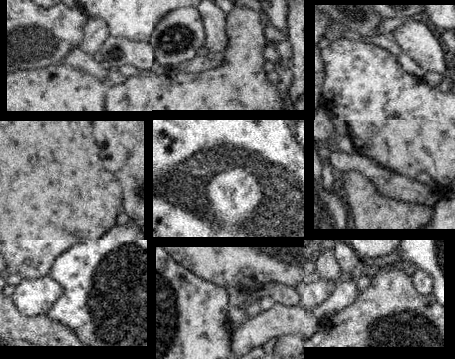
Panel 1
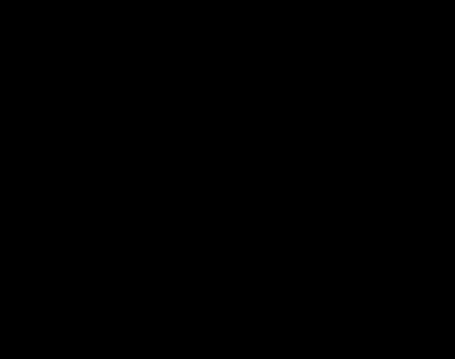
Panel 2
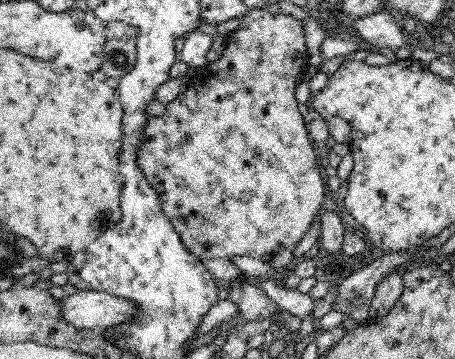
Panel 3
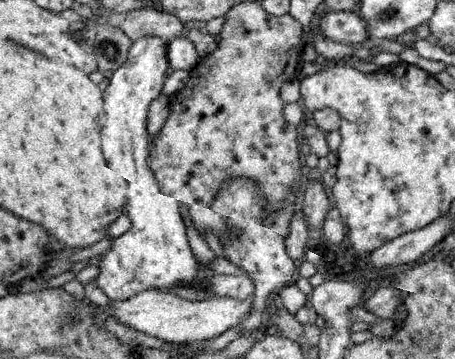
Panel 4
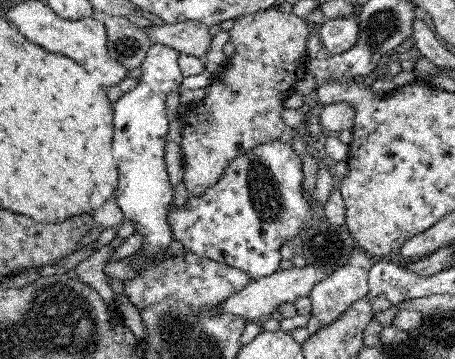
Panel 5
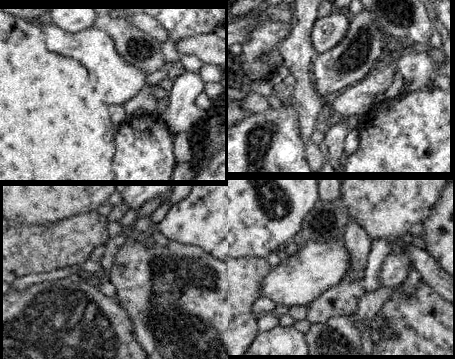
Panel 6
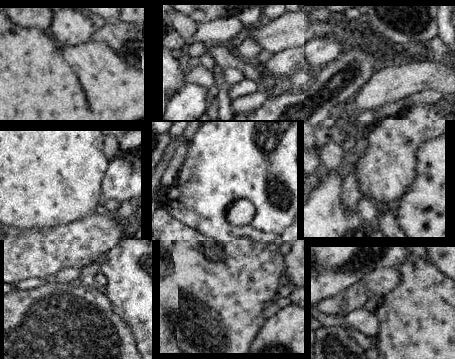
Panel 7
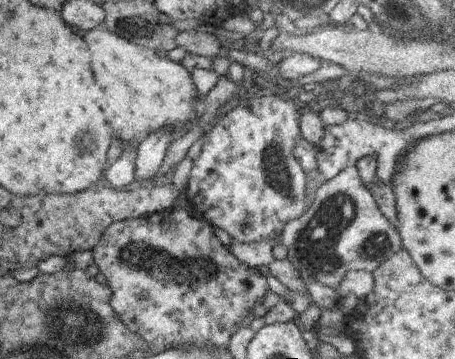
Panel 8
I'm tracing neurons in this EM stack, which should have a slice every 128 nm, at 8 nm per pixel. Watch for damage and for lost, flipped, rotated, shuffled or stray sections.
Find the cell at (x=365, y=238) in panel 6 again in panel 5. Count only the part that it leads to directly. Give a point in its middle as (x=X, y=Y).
(x=328, y=300)

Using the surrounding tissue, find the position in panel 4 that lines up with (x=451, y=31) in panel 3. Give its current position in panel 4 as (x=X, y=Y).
(x=442, y=27)

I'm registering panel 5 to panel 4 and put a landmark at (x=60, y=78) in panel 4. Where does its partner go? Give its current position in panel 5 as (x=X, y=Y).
(x=69, y=82)

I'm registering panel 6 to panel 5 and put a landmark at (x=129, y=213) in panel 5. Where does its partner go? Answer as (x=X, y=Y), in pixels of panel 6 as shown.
(x=132, y=219)

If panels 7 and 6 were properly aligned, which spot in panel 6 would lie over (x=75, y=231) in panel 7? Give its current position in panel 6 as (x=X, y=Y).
(x=88, y=215)

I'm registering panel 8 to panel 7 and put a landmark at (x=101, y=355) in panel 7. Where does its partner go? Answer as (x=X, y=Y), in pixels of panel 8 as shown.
(x=97, y=345)

